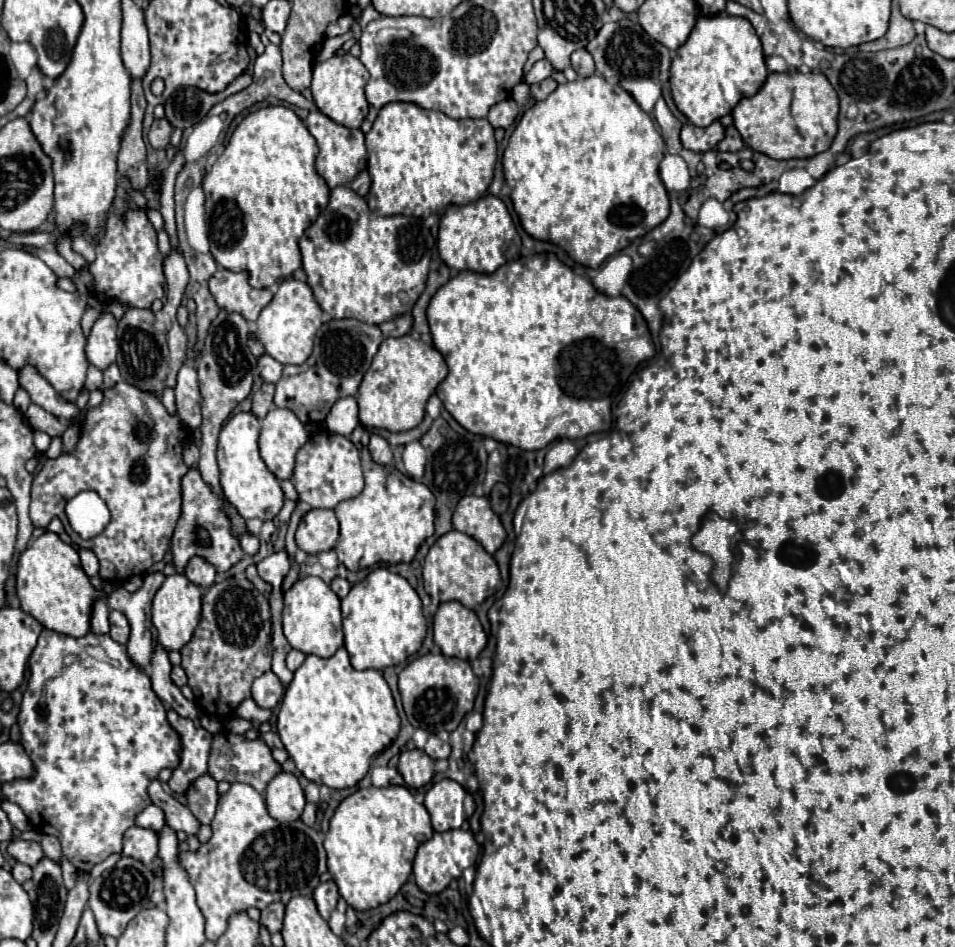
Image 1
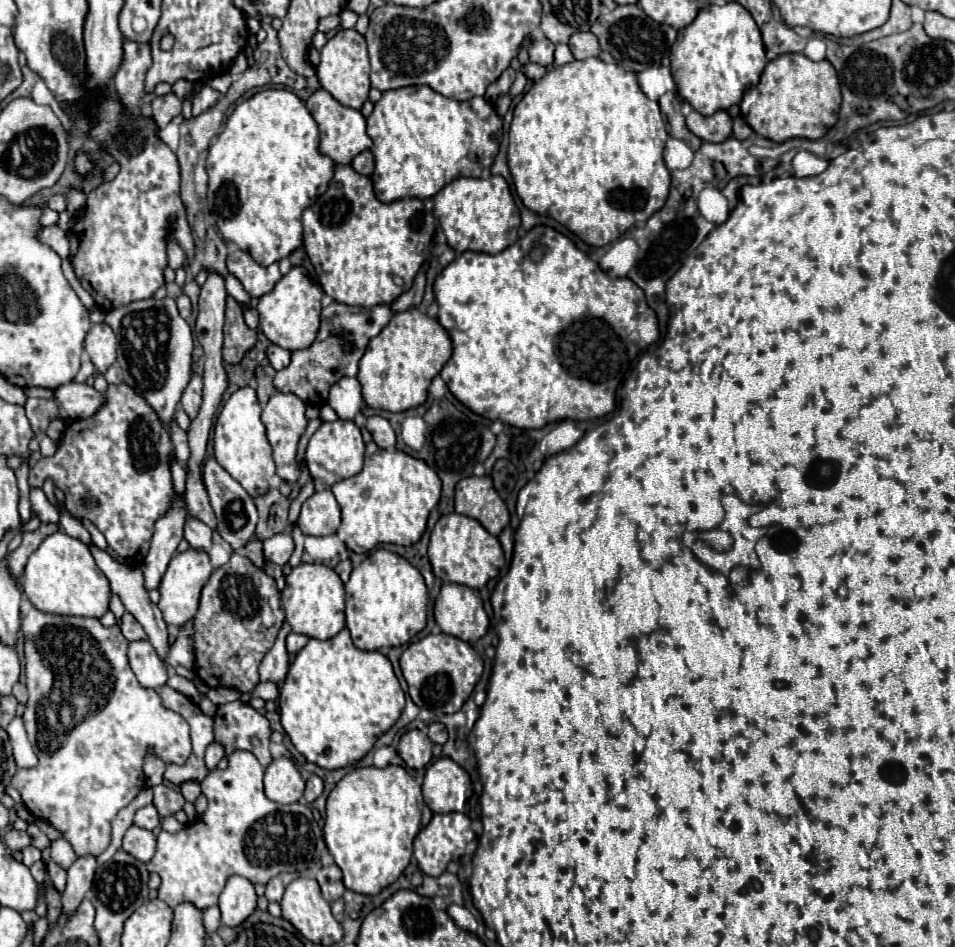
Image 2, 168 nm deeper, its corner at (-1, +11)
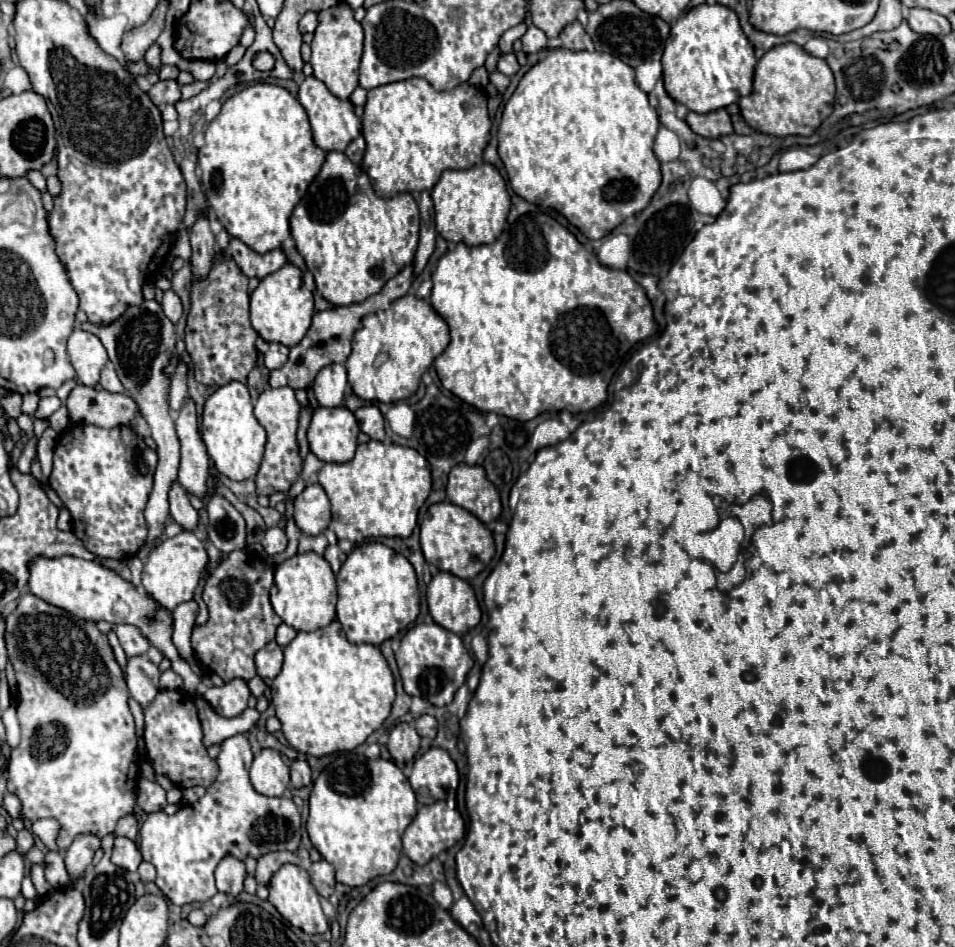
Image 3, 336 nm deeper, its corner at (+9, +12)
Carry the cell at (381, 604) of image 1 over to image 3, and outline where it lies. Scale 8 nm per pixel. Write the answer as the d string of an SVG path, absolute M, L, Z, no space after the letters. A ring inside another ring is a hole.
M381 542L357 546L337 574L337 620L353 644L381 646L405 630L419 614L419 588L409 560Z

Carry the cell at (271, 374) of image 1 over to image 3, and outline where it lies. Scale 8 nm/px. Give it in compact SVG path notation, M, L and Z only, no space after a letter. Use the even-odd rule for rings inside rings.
M269 344L269 350L263 354L263 364L269 370L275 370L275 368L281 368L287 362L287 356L289 356L289 348L287 346Z

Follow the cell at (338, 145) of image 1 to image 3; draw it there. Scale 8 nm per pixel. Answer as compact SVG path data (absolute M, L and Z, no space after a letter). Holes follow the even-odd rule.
M307 76L305 82L299 86L299 96L297 100L305 108L311 130L313 130L313 142L325 150L325 152L343 152L357 136L361 136L361 120L353 112L353 104L349 100L339 100L333 96L327 86L317 80L315 76Z

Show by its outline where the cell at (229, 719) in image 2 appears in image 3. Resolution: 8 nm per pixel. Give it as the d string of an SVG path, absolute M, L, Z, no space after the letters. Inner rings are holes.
M233 680L227 682L221 688L205 688L203 698L211 704L211 708L223 716L223 718L235 718L247 708L249 700L249 688L245 680Z

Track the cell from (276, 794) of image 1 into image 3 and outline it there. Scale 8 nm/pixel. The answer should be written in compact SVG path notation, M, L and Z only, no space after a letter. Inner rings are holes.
M261 750L261 754L255 756L251 766L251 784L263 796L279 798L285 794L289 786L289 766L277 750Z

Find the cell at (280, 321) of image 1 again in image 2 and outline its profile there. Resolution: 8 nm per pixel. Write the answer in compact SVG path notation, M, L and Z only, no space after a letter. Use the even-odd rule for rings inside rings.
M293 267L267 295L259 299L259 305L257 305L259 329L265 333L269 341L273 341L275 345L287 351L309 347L315 341L317 329L319 329L321 297L323 297L323 289L309 279L307 269Z

